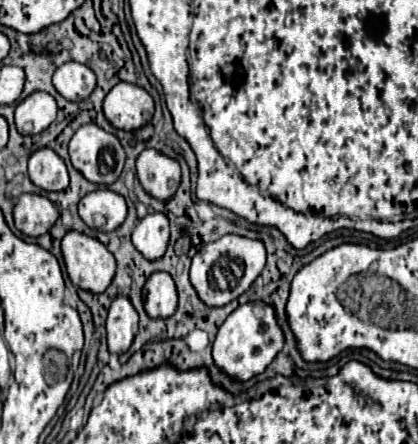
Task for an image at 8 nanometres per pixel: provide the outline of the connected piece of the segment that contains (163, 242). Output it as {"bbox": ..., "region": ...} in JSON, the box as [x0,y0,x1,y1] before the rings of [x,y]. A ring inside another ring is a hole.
{"bbox":[132,213,170,261],"region":[[[150,213],[138,221],[136,229],[132,231],[134,247],[150,261],[162,259],[170,241],[170,227],[168,217],[164,213]]]}

